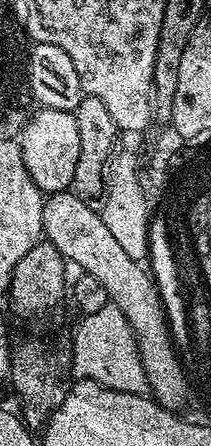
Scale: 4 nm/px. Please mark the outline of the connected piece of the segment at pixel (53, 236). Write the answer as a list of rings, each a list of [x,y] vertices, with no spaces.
[[[70,190],[46,196],[43,205],[43,233],[46,242],[52,243],[68,264],[75,266],[76,263],[82,274],[92,275],[101,281],[110,302],[121,309],[121,313],[125,313],[139,346],[147,384],[150,391],[159,392],[161,405],[168,409],[184,406],[185,401],[181,397],[183,381],[178,375],[183,367],[181,357],[179,359],[181,355],[172,342],[166,309],[163,308],[162,299],[148,268],[142,262],[133,261],[133,257],[125,253],[113,233],[109,233],[102,214],[96,208],[85,205],[85,201],[81,201],[81,197]]]

